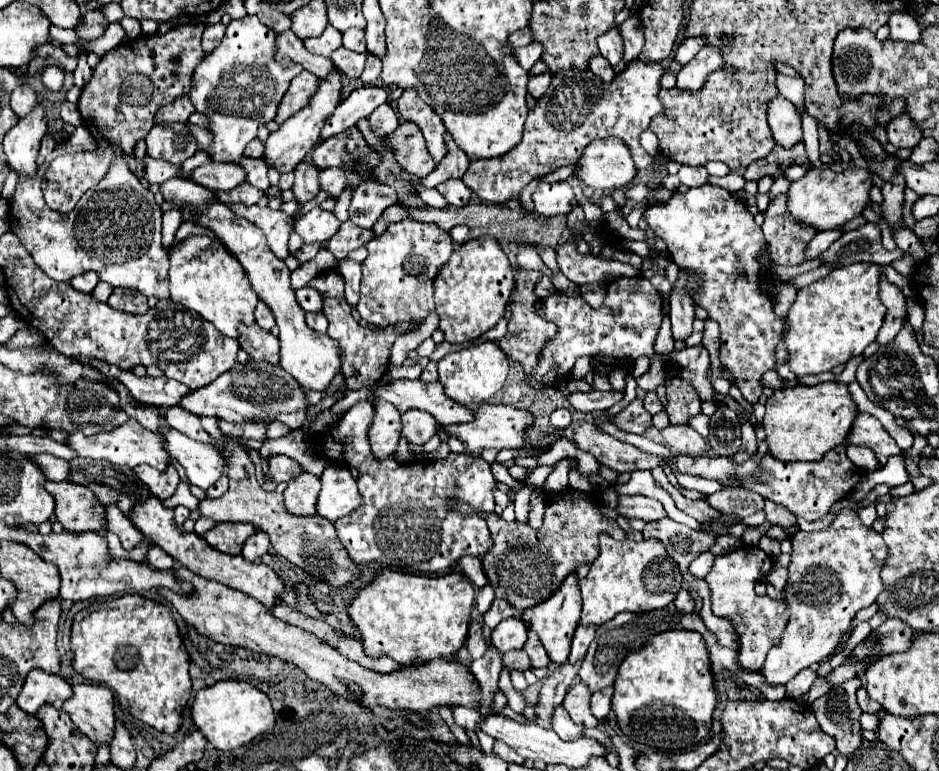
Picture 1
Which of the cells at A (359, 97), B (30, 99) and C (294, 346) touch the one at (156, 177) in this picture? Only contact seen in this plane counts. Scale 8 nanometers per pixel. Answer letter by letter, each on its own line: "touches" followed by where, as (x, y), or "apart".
A: apart
B: apart
C: touches (168, 179)

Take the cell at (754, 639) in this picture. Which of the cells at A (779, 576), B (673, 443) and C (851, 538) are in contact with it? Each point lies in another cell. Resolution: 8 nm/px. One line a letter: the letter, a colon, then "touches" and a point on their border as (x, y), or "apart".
A: touches (770, 571)
B: apart
C: touches (781, 634)

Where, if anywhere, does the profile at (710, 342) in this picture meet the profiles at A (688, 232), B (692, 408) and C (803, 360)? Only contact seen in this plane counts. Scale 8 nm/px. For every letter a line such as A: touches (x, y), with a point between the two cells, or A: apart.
A: touches (719, 344)
B: apart
C: apart

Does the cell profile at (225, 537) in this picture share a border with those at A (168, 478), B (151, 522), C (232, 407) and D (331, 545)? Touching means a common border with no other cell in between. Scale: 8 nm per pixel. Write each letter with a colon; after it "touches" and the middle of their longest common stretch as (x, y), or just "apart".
A: apart
B: touches (217, 549)
C: apart
D: touches (237, 521)

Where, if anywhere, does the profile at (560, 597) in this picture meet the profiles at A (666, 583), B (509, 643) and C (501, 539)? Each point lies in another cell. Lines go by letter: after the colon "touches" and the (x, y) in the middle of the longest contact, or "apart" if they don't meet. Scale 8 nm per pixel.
A: touches (580, 602)
B: touches (524, 622)
C: touches (552, 593)

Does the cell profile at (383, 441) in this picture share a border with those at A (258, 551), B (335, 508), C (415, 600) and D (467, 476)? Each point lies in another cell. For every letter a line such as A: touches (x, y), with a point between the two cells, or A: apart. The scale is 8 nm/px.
A: apart
B: apart
C: apart
D: touches (367, 438)

